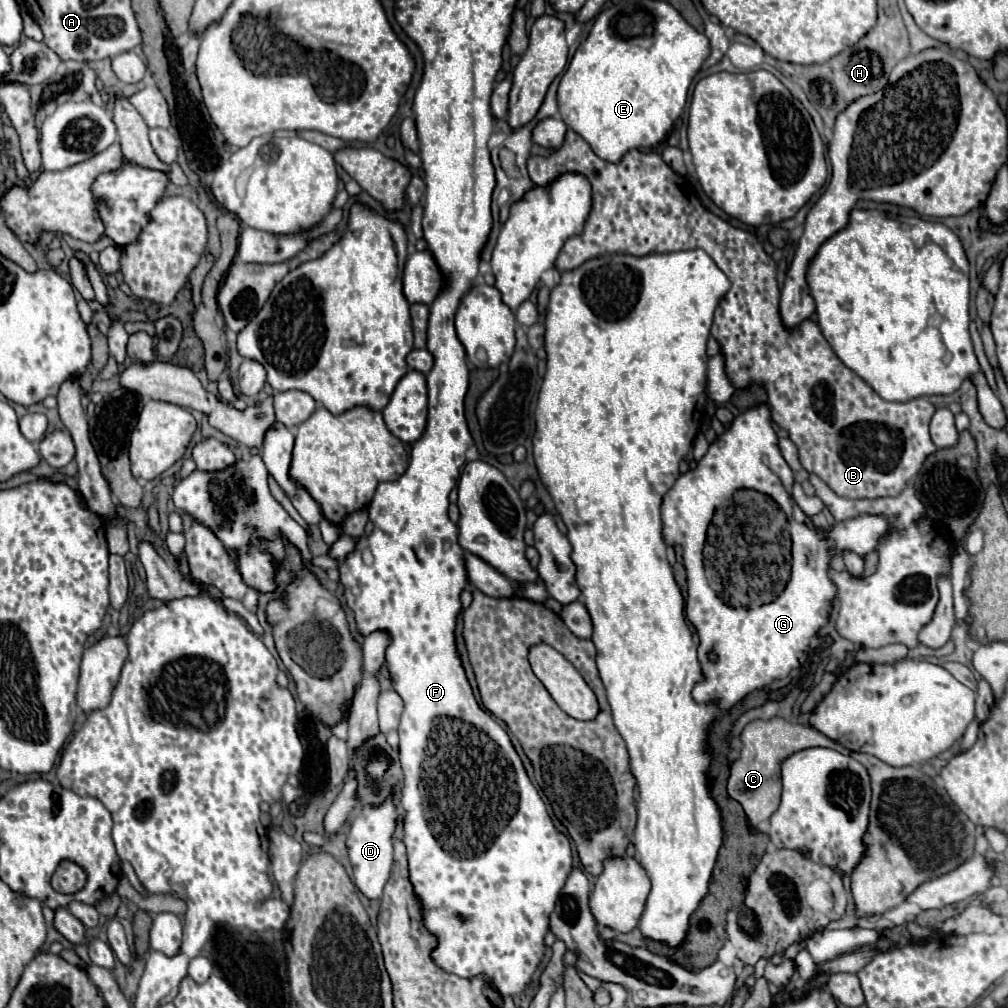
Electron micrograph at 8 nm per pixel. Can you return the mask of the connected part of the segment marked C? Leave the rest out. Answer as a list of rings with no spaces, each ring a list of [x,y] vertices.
[[[774,717],[774,719],[756,719],[750,721],[744,731],[740,733],[740,741],[742,741],[742,749],[740,749],[740,757],[736,761],[732,761],[730,765],[730,777],[726,783],[726,791],[728,797],[738,801],[744,807],[744,813],[748,817],[748,823],[752,827],[756,827],[762,821],[768,821],[772,817],[772,813],[778,809],[780,805],[780,791],[782,791],[782,783],[780,783],[780,763],[802,749],[808,747],[828,747],[828,749],[836,749],[840,753],[850,753],[848,749],[840,747],[840,743],[828,739],[826,735],[822,735],[820,731],[816,731],[810,725],[800,725],[800,723],[790,723],[786,719]]]

